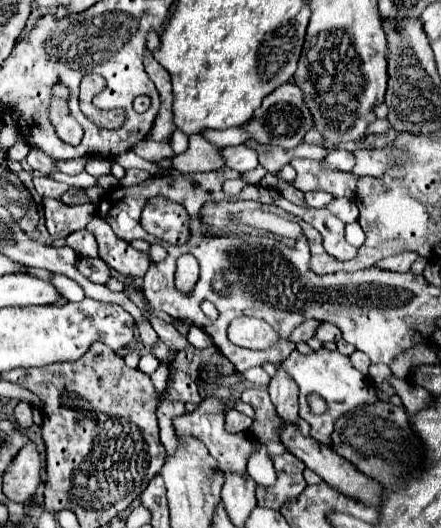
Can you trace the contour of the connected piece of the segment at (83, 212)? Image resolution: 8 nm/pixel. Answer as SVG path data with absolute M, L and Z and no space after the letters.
M43 198L43 205L46 229L52 239L66 239L70 233L86 227L96 215L96 207L86 207L86 204L68 207L60 200Z

